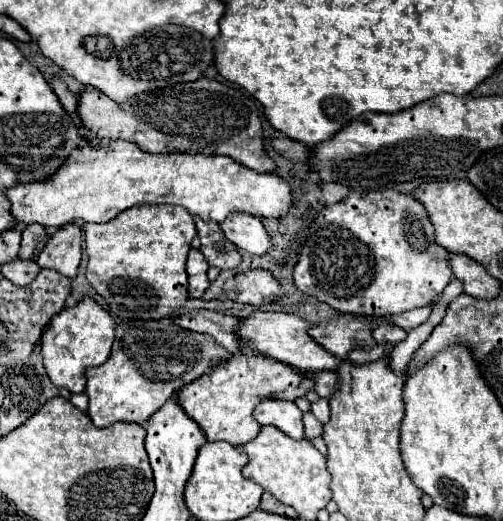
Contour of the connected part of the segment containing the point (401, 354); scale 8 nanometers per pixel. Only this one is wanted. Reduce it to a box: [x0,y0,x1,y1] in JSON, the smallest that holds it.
[390,328,429,373]

